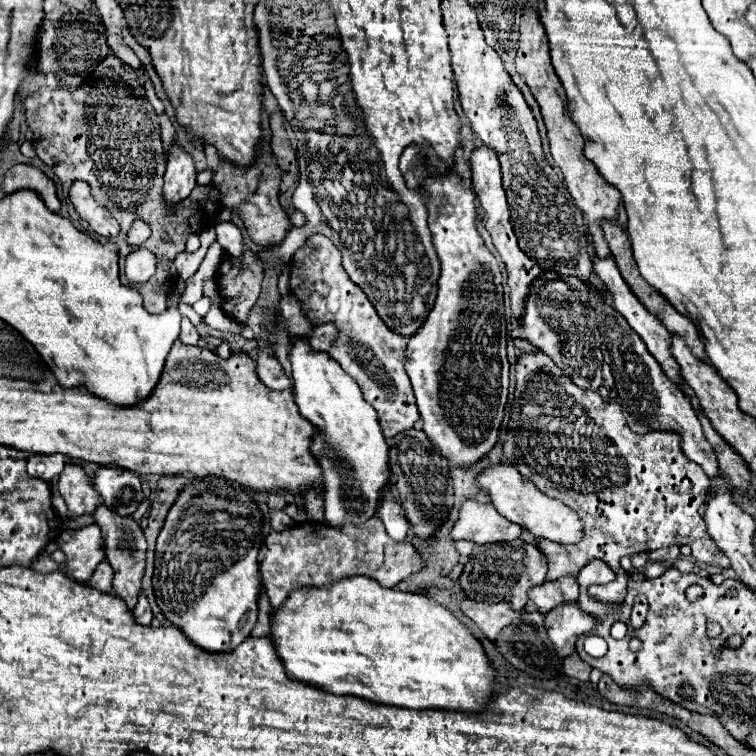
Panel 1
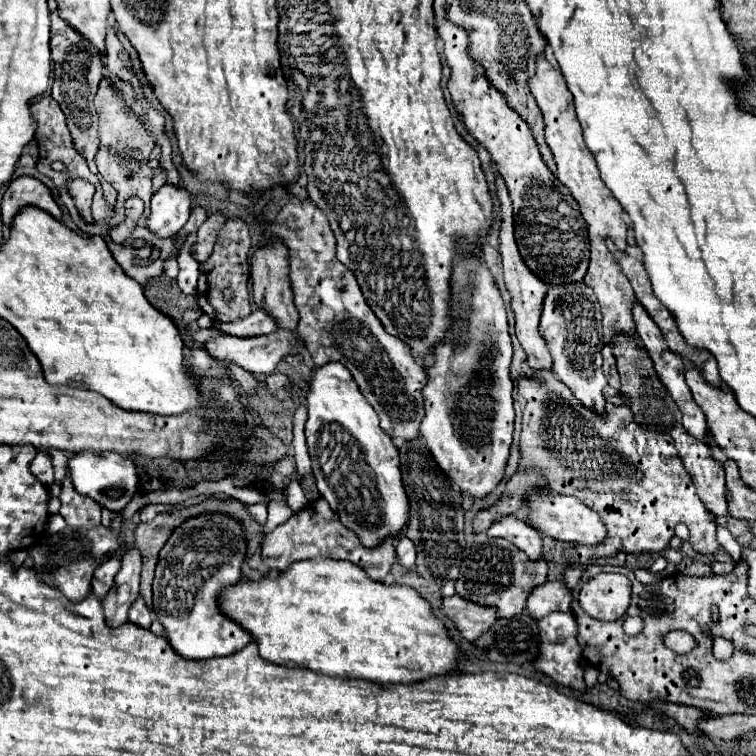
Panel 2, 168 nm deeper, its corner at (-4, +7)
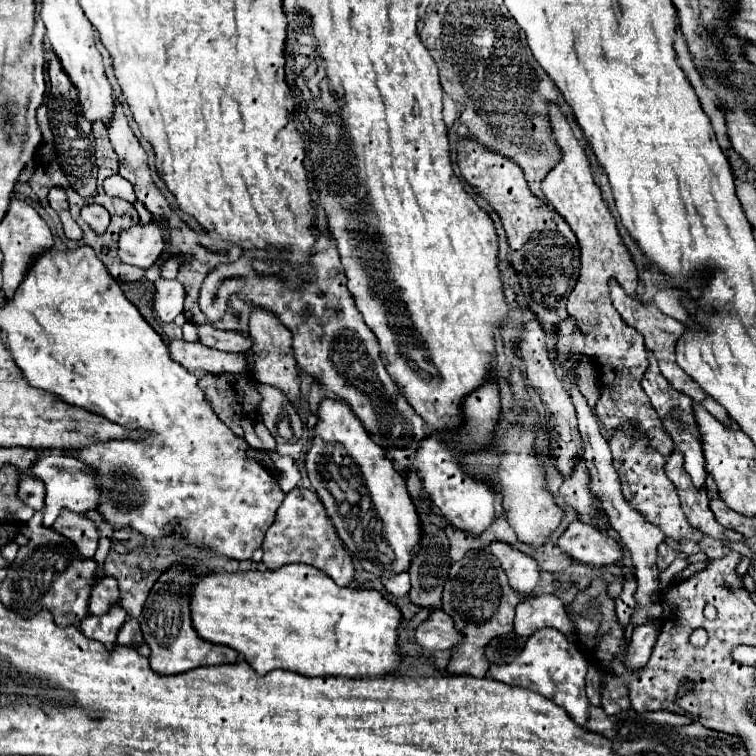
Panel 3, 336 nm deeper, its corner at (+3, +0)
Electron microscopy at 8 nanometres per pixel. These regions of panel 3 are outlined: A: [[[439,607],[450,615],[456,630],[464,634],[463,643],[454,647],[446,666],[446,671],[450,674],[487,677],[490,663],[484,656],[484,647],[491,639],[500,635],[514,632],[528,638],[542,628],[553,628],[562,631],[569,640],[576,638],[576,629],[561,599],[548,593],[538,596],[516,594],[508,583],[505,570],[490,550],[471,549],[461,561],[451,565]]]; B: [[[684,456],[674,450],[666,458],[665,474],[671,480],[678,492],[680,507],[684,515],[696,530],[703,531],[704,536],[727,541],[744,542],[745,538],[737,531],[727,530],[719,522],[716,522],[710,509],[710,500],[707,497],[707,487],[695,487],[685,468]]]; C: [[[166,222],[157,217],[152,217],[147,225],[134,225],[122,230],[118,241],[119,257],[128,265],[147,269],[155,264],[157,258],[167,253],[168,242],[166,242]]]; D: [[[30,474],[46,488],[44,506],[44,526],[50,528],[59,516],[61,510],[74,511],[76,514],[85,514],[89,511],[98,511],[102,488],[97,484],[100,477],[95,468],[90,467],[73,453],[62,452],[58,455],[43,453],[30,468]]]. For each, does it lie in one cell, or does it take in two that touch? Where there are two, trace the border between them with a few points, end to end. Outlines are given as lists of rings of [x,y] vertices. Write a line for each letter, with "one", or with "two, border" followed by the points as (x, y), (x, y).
A: two, border (527, 598), (524, 598), (515, 607), (513, 617), (514, 631)
B: one
C: one
D: one

